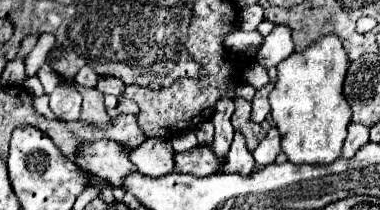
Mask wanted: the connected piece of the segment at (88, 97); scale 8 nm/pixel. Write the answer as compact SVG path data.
M76 88L82 94L82 110L80 121L94 128L110 128L112 118L104 108L104 94L96 88Z

